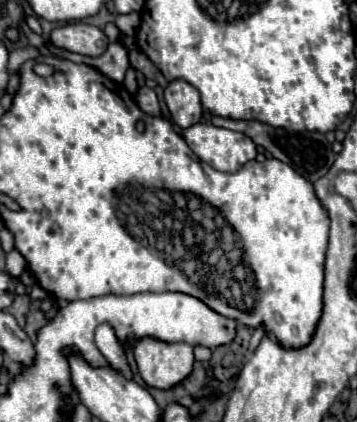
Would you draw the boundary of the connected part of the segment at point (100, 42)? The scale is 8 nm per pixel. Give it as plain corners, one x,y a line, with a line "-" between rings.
72,23
72,25
58,27
52,31
50,39
56,47
62,47
86,57
98,57
108,47
108,37
98,27
86,25
86,23

